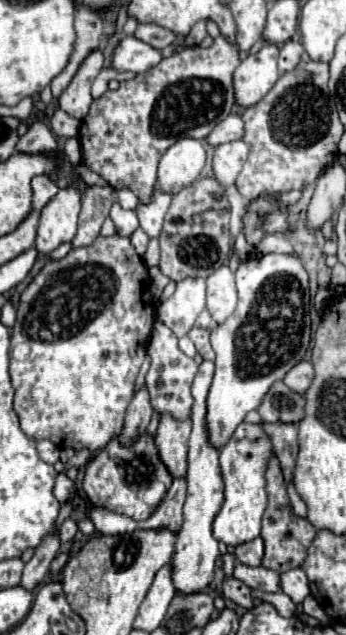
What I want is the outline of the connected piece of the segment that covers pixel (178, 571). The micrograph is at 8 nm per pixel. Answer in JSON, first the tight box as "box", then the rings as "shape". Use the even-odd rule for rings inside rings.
{"box":[172,361,224,593],"shape":[[[202,361],[200,369],[196,373],[196,379],[192,383],[192,395],[194,395],[194,407],[192,407],[192,435],[190,435],[190,451],[188,451],[188,495],[184,501],[184,525],[178,533],[176,541],[176,553],[172,557],[172,581],[174,587],[182,593],[196,593],[210,585],[214,575],[214,561],[220,557],[218,541],[212,537],[212,521],[222,507],[224,501],[224,485],[222,485],[222,473],[218,463],[218,449],[210,447],[206,441],[206,399],[214,376],[214,363]]]}

